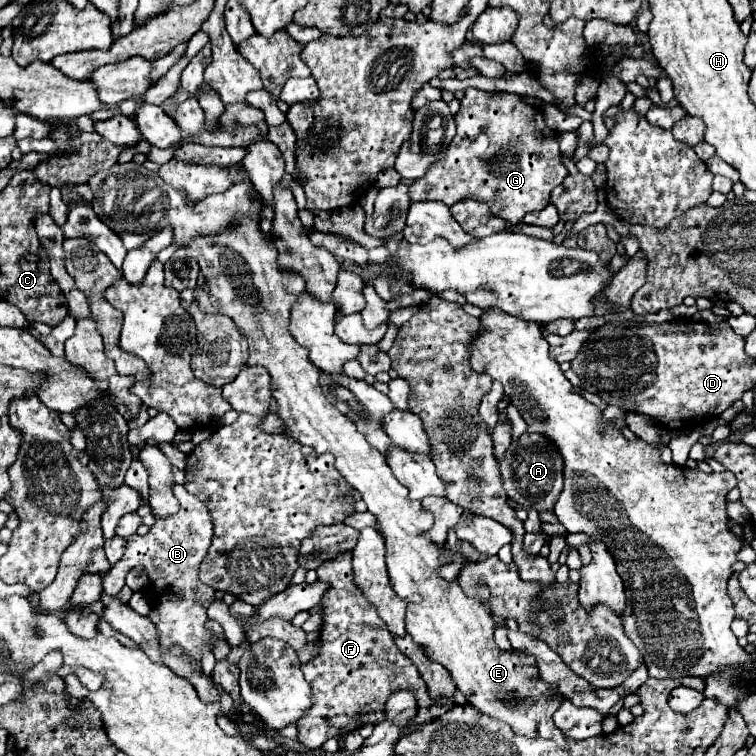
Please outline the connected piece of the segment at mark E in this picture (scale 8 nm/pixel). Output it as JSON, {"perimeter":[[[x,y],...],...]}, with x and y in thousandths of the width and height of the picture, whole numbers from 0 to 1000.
{"perimeter":[[[341,284],[341,290],[320,290],[320,295],[315,295],[315,300],[302,300],[296,308],[270,311],[262,316],[251,316],[251,321],[246,321],[246,332],[251,332],[254,340],[262,343],[265,358],[270,361],[270,369],[275,374],[272,380],[259,382],[262,403],[272,414],[302,417],[312,427],[312,433],[325,443],[328,456],[331,456],[331,472],[328,472],[325,483],[341,483],[357,493],[360,525],[368,533],[368,552],[376,557],[373,573],[399,589],[413,589],[415,597],[442,599],[444,618],[452,626],[452,631],[479,655],[479,660],[487,668],[487,676],[500,684],[500,692],[503,692],[505,705],[511,710],[511,747],[513,747],[513,758],[516,758],[516,771],[519,771],[521,784],[529,792],[540,795],[534,821],[537,821],[537,835],[548,845],[548,851],[553,851],[563,861],[563,869],[569,874],[577,874],[595,888],[603,909],[616,919],[616,927],[624,935],[630,935],[632,940],[638,940],[659,954],[672,956],[680,964],[680,970],[685,970],[685,972],[733,979],[734,992],[751,993],[749,975],[730,954],[733,940],[738,938],[741,927],[746,925],[738,917],[738,909],[733,909],[733,903],[722,903],[714,898],[709,872],[704,866],[696,866],[696,861],[659,858],[659,853],[653,851],[656,824],[653,824],[648,808],[638,800],[648,790],[646,776],[632,774],[630,787],[619,790],[619,787],[614,787],[614,782],[606,771],[606,763],[601,766],[601,771],[590,771],[579,761],[579,750],[585,750],[585,745],[590,745],[590,739],[595,739],[595,729],[590,729],[590,718],[587,718],[587,724],[574,724],[574,718],[569,718],[569,713],[561,710],[561,705],[574,694],[574,681],[569,681],[569,676],[563,676],[556,663],[545,663],[540,657],[540,647],[532,639],[526,639],[526,634],[521,634],[521,628],[511,612],[511,604],[500,594],[489,591],[489,586],[484,583],[484,578],[479,573],[474,573],[468,560],[463,554],[458,554],[458,549],[452,549],[426,522],[426,515],[421,509],[421,485],[415,485],[410,480],[407,464],[399,456],[394,456],[392,448],[381,438],[384,406],[392,401],[394,390],[405,382],[405,374],[397,364],[389,364],[386,358],[378,358],[368,351],[368,329],[362,324],[365,313],[360,308],[349,308],[344,303],[344,290],[347,290],[344,284]]]}

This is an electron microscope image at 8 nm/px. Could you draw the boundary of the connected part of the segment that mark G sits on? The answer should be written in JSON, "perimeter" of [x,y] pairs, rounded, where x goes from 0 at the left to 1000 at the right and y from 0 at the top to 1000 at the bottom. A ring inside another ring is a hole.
{"perimeter":[[[619,118],[608,134],[608,147],[603,149],[603,179],[590,194],[590,202],[569,218],[566,229],[542,245],[542,266],[585,266],[590,274],[611,263],[630,263],[648,274],[653,284],[669,290],[672,295],[688,295],[701,279],[717,279],[725,271],[728,255],[738,247],[751,224],[741,213],[741,197],[735,189],[735,176],[722,168],[717,147],[706,139],[693,136],[677,123],[643,123],[632,118]]]}

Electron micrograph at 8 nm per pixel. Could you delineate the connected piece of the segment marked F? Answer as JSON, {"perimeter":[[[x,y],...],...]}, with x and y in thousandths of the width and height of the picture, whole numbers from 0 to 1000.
{"perimeter":[[[458,729],[458,734],[444,734],[437,745],[426,745],[418,758],[421,766],[434,769],[439,776],[423,798],[429,803],[423,864],[399,880],[399,890],[413,909],[413,930],[405,938],[405,946],[392,956],[394,980],[405,991],[421,991],[434,978],[466,970],[484,956],[505,956],[505,951],[511,951],[511,925],[521,914],[529,914],[529,909],[540,909],[553,925],[553,946],[542,962],[574,954],[595,940],[601,925],[569,925],[553,885],[537,866],[532,866],[532,861],[526,861],[511,824],[505,824],[495,803],[468,774],[463,729]]]}

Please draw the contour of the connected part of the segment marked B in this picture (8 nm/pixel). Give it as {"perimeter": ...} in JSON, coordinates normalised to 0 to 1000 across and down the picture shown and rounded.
{"perimeter":[[[230,642],[230,657],[238,665],[238,676],[222,687],[206,689],[196,708],[177,706],[169,712],[167,731],[138,762],[135,775],[139,784],[153,788],[155,780],[165,772],[169,755],[180,747],[190,747],[198,763],[196,784],[206,792],[196,819],[209,829],[214,858],[238,853],[249,866],[267,872],[267,853],[275,845],[286,848],[286,843],[270,829],[270,821],[275,819],[272,806],[280,798],[283,779],[262,769],[262,747],[267,745],[280,716],[280,687],[275,671],[265,660],[257,660],[243,642]]]}

